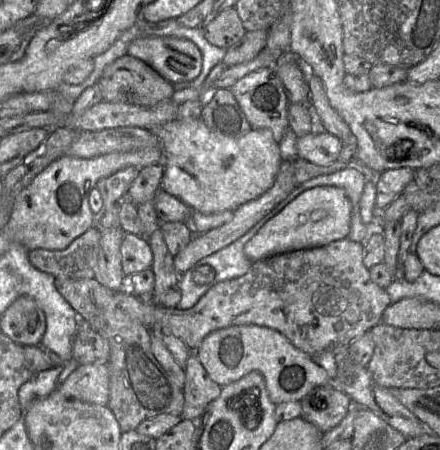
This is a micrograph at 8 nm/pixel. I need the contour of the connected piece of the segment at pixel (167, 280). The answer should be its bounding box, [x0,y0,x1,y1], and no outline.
[147,228,181,305]

